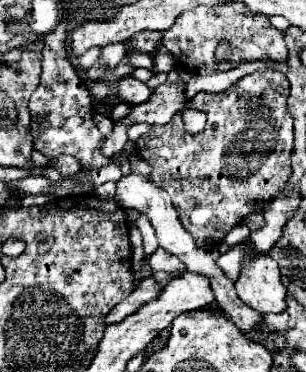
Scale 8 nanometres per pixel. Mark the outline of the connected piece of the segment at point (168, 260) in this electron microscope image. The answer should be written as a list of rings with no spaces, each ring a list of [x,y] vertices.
[[[158,248],[152,256],[148,256],[148,258],[146,258],[146,262],[150,264],[152,272],[164,270],[164,272],[168,272],[168,274],[176,276],[176,274],[180,274],[180,272],[184,272],[184,270],[186,270],[186,266],[184,266],[184,264],[182,264],[174,254],[170,254],[170,252],[162,250],[162,248]]]

